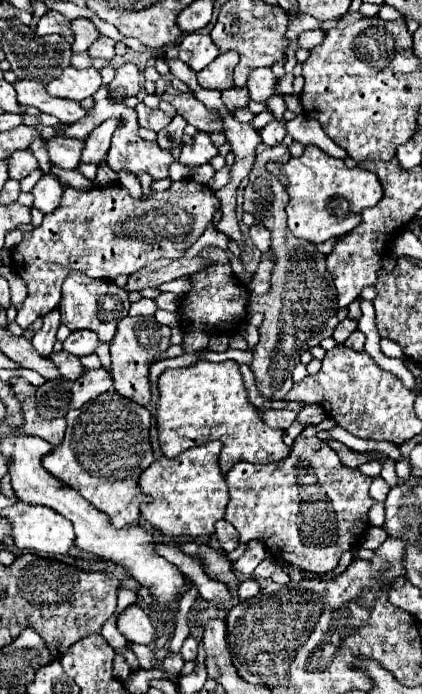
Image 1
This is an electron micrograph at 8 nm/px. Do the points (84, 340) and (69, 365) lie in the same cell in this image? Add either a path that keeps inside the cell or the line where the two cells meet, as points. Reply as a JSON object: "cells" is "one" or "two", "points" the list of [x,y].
{"cells":"two","points":[[63,349],[66,352],[69,352],[70,354],[77,356],[80,359]]}

